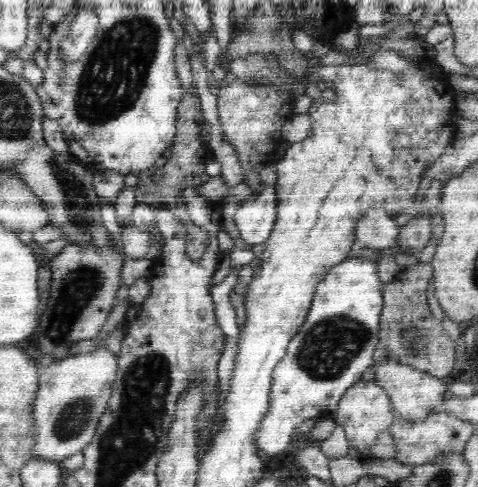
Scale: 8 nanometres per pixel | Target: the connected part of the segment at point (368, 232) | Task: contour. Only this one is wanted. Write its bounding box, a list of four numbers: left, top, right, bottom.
[352,208,400,250]

